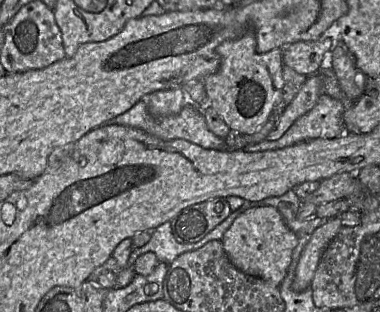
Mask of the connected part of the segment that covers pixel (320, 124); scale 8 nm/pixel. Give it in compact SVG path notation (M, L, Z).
M323 94L316 105L299 117L280 139L248 144L243 150L249 153L270 151L312 139L337 138L346 133L343 112L343 101Z

